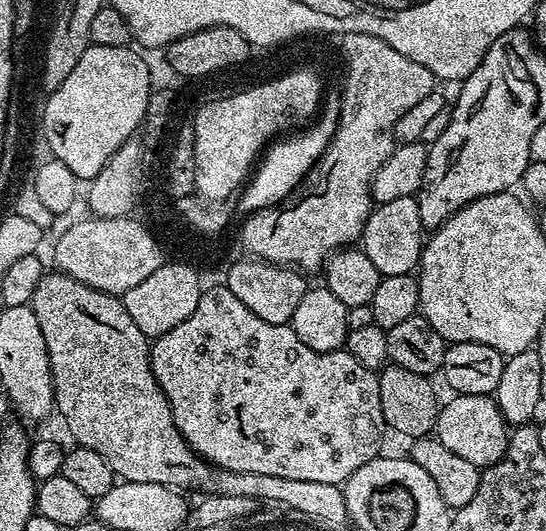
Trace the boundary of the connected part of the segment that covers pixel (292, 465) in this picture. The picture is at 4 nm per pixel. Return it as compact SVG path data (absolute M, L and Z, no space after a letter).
M225 284L219 286L211 286L202 291L199 296L197 308L193 308L193 316L189 316L189 320L181 320L181 324L177 324L177 328L169 328L169 332L165 332L160 338L151 342L151 371L157 380L157 384L165 392L165 396L171 405L171 411L175 417L175 423L179 431L185 436L185 440L191 445L202 458L206 458L212 466L219 466L223 470L232 470L233 472L257 472L261 476L281 476L285 480L317 480L320 484L333 484L339 486L346 483L349 476L353 476L353 472L357 472L357 468L361 468L361 464L369 464L369 460L380 457L381 450L379 445L383 442L383 434L385 435L385 423L383 413L381 412L381 392L379 391L378 373L369 368L365 368L365 364L360 364L358 360L353 360L353 356L349 356L347 349L334 350L333 352L313 352L313 348L309 348L309 344L304 344L297 332L293 332L290 324L282 326L281 324L269 324L265 320L261 320L261 316L257 316L254 312L249 312L249 308L245 308L245 304L241 304L241 300L237 300L237 296L233 296L233 292L229 292L229 288Z

